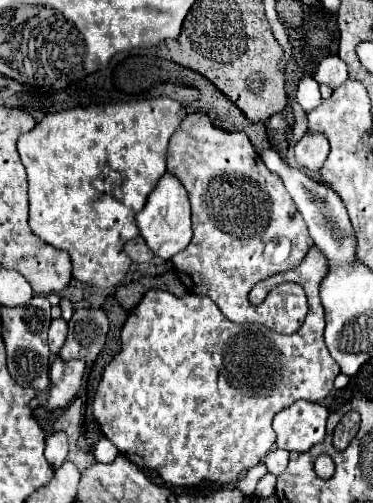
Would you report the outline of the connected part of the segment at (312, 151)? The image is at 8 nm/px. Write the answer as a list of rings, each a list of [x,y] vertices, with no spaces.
[[[305,133],[305,137],[295,145],[295,159],[297,163],[309,171],[311,175],[317,175],[323,167],[325,159],[329,155],[329,143],[323,135]]]

